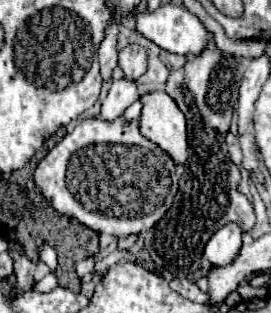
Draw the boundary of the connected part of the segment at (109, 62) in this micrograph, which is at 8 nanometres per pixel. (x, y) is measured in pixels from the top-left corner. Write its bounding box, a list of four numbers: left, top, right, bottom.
[99,20,117,80]

